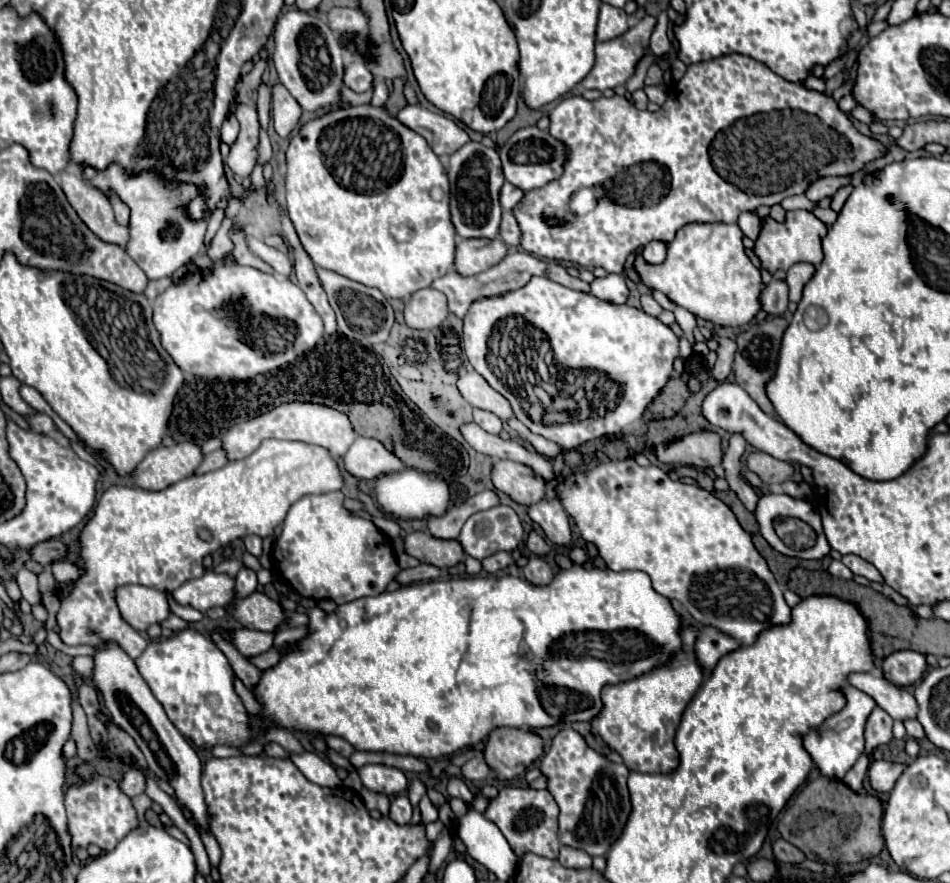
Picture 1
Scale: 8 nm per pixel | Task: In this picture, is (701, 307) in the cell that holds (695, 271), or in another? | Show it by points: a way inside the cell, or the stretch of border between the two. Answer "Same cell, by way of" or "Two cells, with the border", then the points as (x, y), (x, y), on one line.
Same cell, by way of (713, 289)

